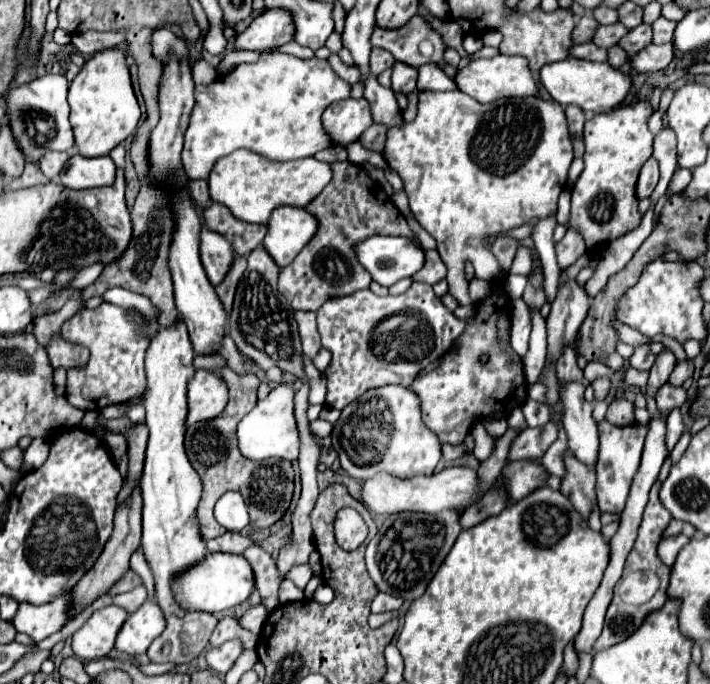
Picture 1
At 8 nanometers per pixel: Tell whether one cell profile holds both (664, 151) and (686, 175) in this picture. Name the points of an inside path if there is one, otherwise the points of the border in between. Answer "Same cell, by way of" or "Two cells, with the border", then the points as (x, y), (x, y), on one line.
Two cells, with the border (665, 191), (673, 177), (673, 174), (675, 173), (675, 170), (677, 170), (678, 167)

